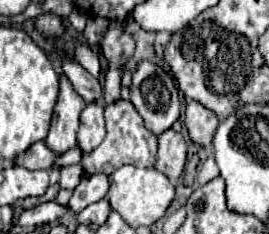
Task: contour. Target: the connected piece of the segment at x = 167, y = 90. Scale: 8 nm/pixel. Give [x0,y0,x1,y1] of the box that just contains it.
[129,60,179,134]

